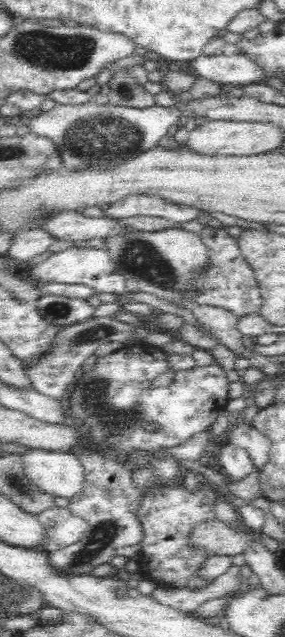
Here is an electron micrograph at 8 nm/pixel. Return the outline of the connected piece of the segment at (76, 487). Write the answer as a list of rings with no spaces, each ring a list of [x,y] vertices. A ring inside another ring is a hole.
[[[28,449],[20,455],[24,475],[31,484],[52,498],[72,499],[82,491],[85,471],[70,452]]]

